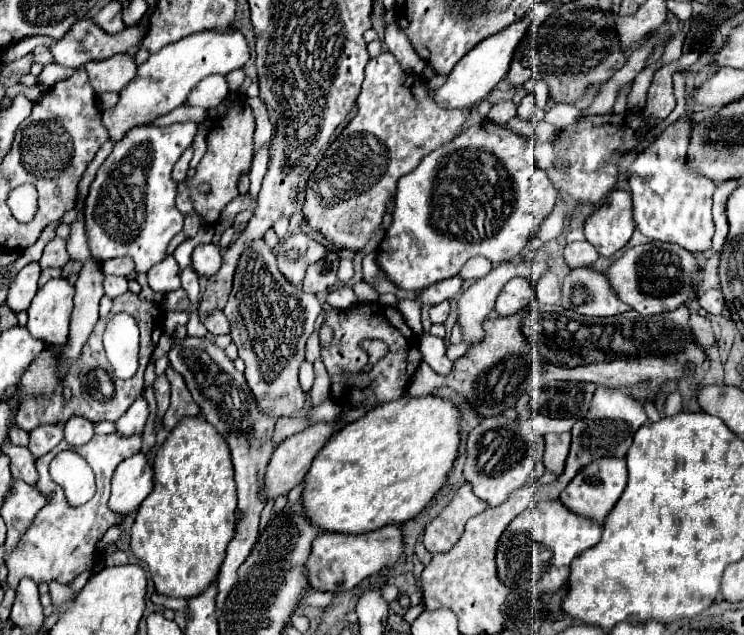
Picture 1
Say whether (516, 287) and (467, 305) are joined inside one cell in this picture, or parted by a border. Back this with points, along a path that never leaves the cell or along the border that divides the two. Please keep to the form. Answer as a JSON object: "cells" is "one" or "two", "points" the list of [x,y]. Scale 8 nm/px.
{"cells":"two","points":[[495,310],[496,298],[510,278],[527,278],[534,284]]}

